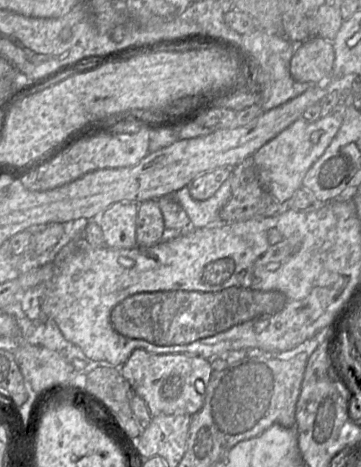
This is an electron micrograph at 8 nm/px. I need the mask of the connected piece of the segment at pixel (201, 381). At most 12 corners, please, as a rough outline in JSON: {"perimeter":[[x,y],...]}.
{"perimeter":[[135,350],[121,366],[153,415],[198,412],[210,360]]}

